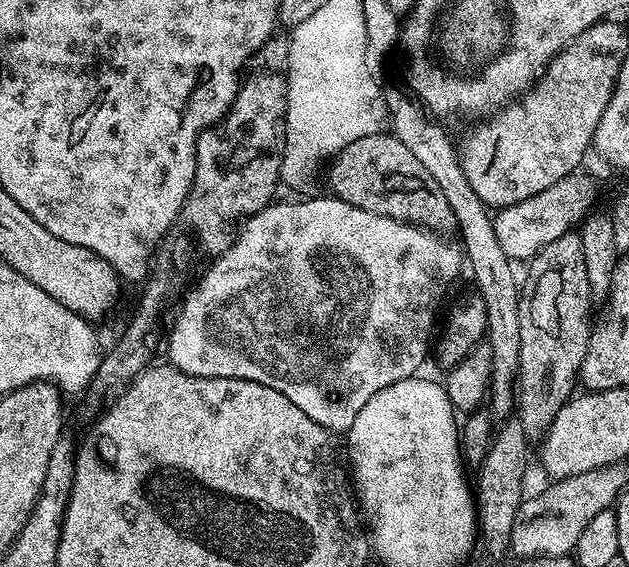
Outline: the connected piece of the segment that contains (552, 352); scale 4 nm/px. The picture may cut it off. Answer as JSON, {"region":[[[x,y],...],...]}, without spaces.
{"region":[[[571,231],[560,235],[560,239],[552,239],[552,243],[548,243],[548,247],[544,247],[536,256],[530,258],[528,262],[530,274],[524,277],[524,288],[520,293],[518,302],[518,314],[520,315],[520,359],[518,360],[518,379],[516,382],[516,419],[520,423],[524,423],[524,431],[527,438],[538,439],[546,434],[549,425],[556,418],[557,412],[571,399],[575,392],[574,381],[579,380],[582,372],[582,364],[584,363],[584,355],[588,351],[588,343],[590,342],[590,331],[592,328],[592,316],[590,317],[590,308],[592,302],[590,300],[590,288],[588,287],[588,271],[584,268],[584,246],[580,243],[580,235],[578,231]]]}

